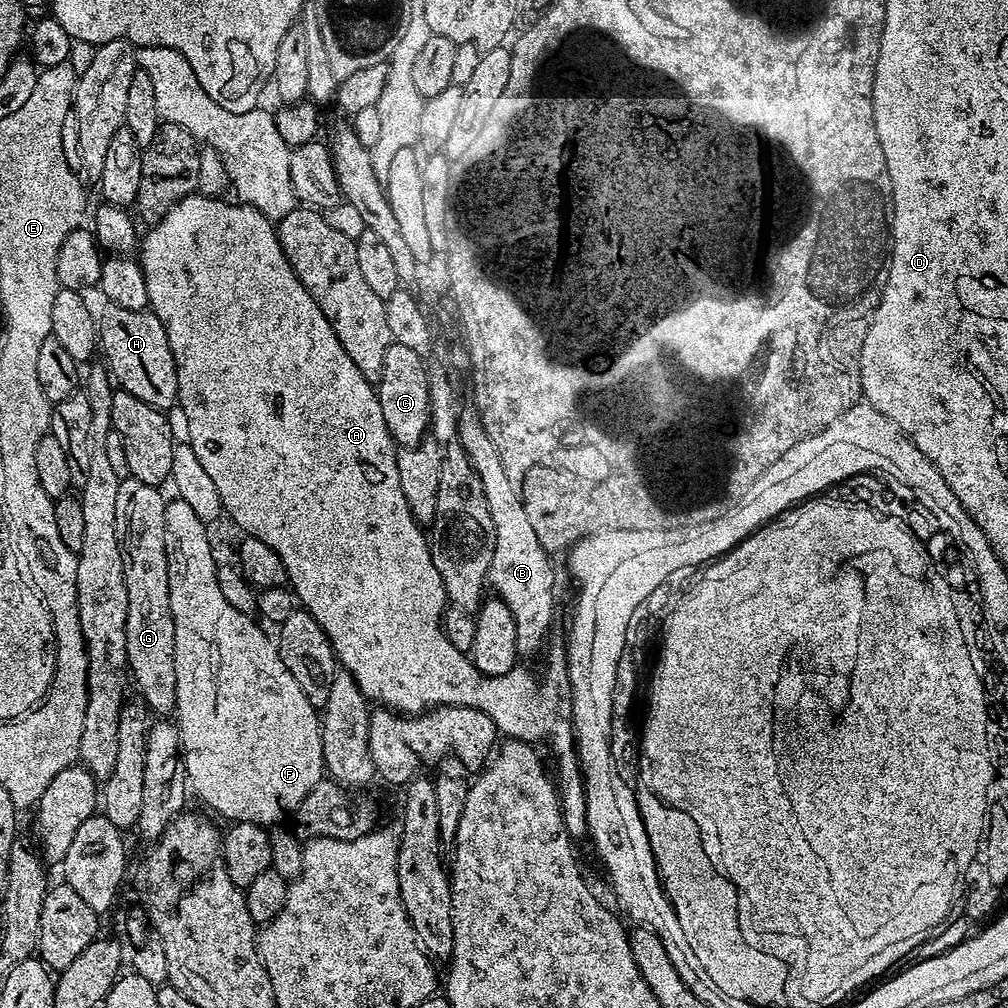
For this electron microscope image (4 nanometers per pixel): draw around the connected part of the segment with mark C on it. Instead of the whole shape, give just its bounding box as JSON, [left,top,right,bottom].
[378,343,432,446]

